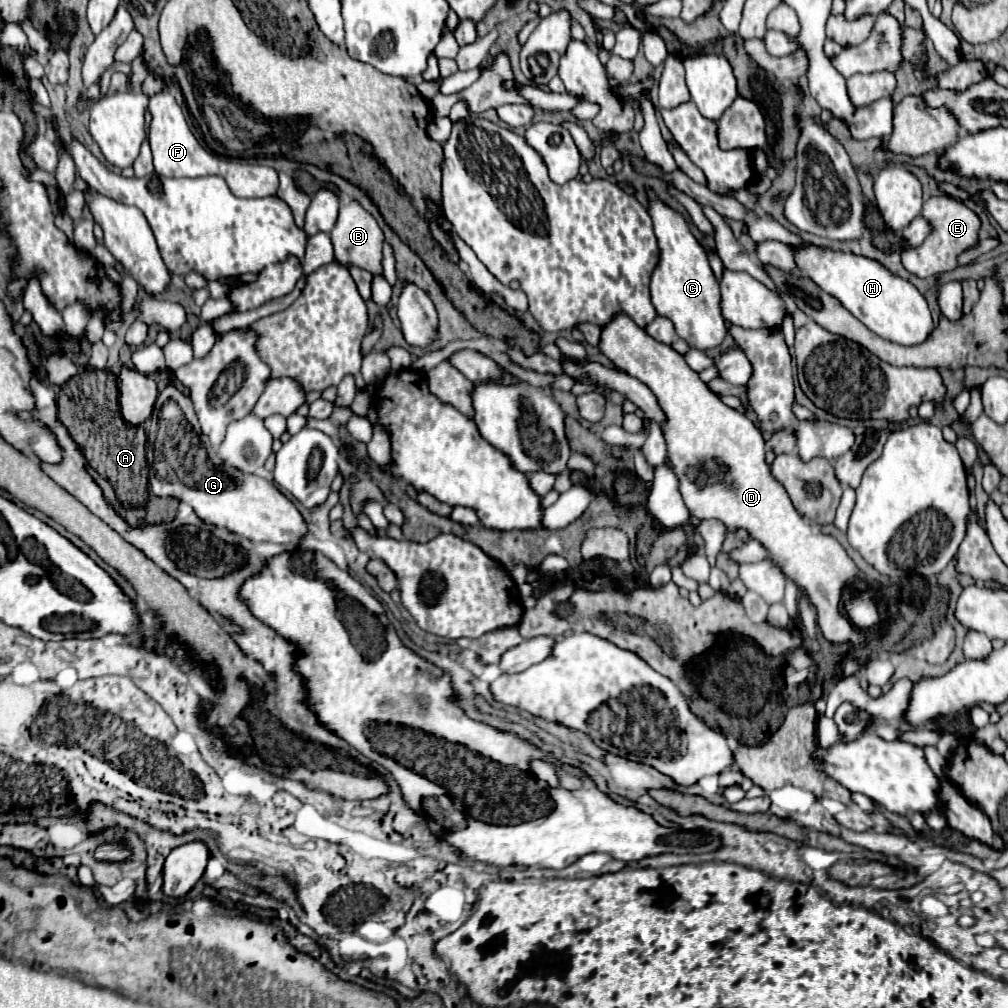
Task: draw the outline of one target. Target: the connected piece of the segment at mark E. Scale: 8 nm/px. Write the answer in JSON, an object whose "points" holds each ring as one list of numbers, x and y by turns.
{"points":[[938,195,938,197,930,197,924,207,922,207,922,215,926,219,930,219,930,223,934,225,930,237,926,237,926,241,918,247,914,247,912,251,904,251,902,253,902,265,906,271,918,275,918,277,932,277,932,275,942,275,948,273,952,269,958,267,956,259,962,251,974,247,978,243,978,229,980,229,980,219,976,217,974,211,970,211,964,203,946,197,946,195]]}

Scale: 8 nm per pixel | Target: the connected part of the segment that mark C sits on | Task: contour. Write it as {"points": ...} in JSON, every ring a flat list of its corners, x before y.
{"points":[[650,187,646,189,646,197,648,213,654,219,654,233,660,247,660,259,650,281,652,303,658,315,664,315,674,323,676,335,682,337,692,349,714,349,724,341,728,329,720,309,718,281,710,269,708,255,690,233,682,213,668,207]]}

